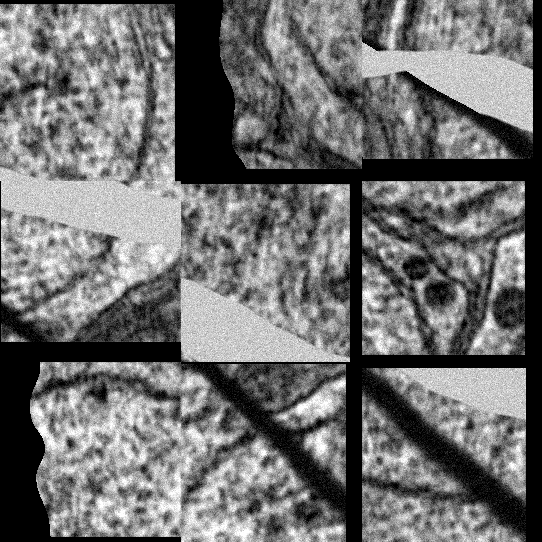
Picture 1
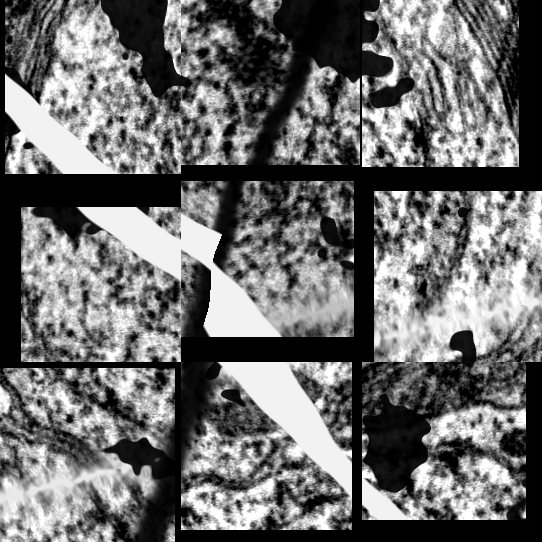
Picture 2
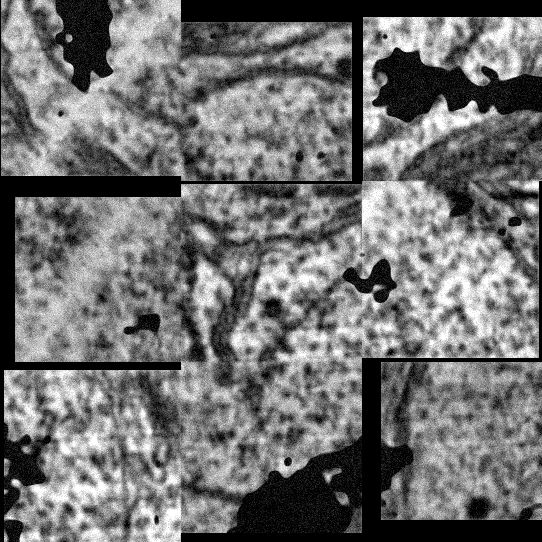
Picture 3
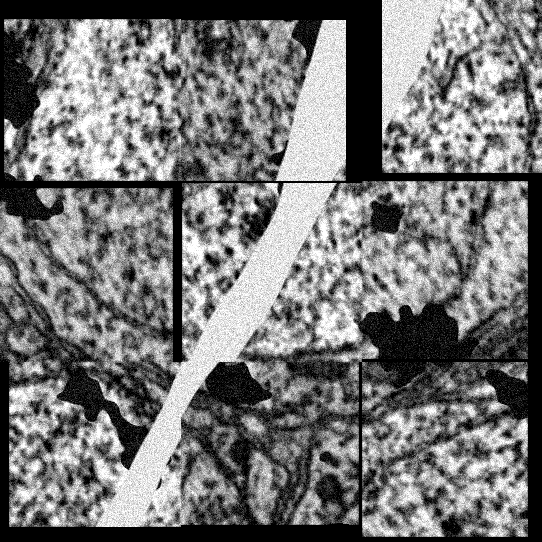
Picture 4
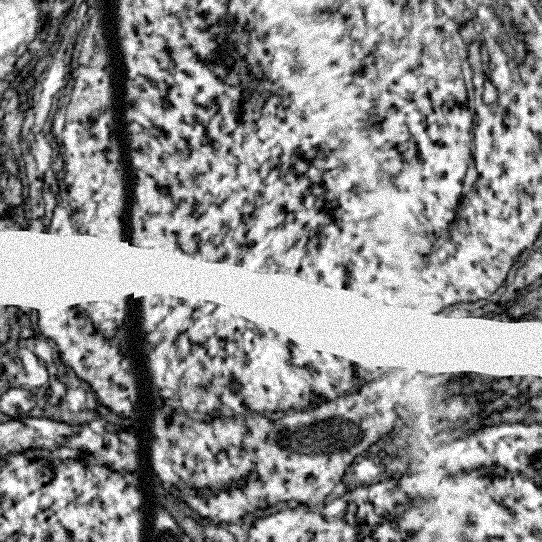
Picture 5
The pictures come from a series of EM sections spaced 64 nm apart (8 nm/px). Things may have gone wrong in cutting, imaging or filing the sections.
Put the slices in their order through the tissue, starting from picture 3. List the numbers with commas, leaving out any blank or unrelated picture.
3, 4, 1, 5, 2

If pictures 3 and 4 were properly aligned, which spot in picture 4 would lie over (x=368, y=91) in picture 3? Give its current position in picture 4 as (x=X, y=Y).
(x=395, y=267)

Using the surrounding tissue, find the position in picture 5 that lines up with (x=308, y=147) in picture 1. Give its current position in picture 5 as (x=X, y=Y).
(x=86, y=408)

